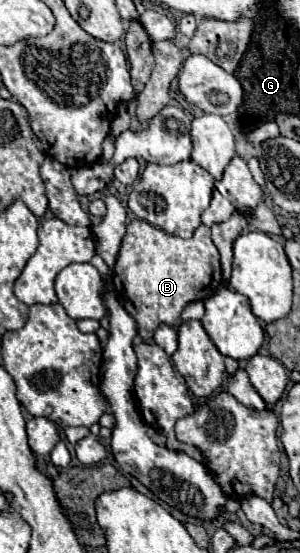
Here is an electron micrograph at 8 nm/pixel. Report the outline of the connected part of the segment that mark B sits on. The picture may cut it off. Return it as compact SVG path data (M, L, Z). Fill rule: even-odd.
M132 220L126 226L122 246L114 264L112 284L118 302L136 320L138 334L144 342L152 342L152 334L160 324L178 328L186 304L210 298L222 282L220 254L210 238L210 228L196 228L194 236L184 240L168 234L146 220Z

